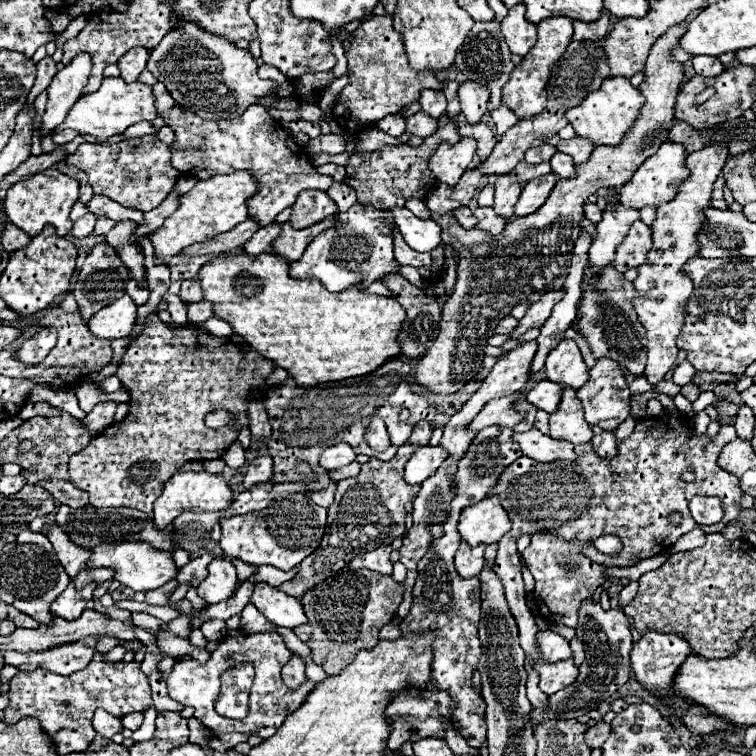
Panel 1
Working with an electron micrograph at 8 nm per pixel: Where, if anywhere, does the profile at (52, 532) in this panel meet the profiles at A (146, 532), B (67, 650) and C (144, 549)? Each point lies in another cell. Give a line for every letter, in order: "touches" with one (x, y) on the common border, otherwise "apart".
A: touches (69, 537)
B: apart
C: touches (87, 559)

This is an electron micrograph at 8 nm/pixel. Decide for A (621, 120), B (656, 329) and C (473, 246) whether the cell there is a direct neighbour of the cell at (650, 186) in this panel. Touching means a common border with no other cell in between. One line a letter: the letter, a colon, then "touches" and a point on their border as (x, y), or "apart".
A: apart
B: touches (679, 183)
C: touches (641, 164)

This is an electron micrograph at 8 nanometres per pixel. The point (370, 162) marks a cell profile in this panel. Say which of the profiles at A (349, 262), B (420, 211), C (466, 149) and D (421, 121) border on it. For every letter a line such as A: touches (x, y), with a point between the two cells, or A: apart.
A: touches (373, 206)
B: touches (413, 197)
C: touches (434, 152)
D: touches (434, 132)

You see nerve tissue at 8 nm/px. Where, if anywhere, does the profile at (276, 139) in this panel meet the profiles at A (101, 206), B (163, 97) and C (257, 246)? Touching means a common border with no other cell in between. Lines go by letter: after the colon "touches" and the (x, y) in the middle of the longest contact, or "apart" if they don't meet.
A: apart
B: touches (168, 108)
C: touches (266, 224)

